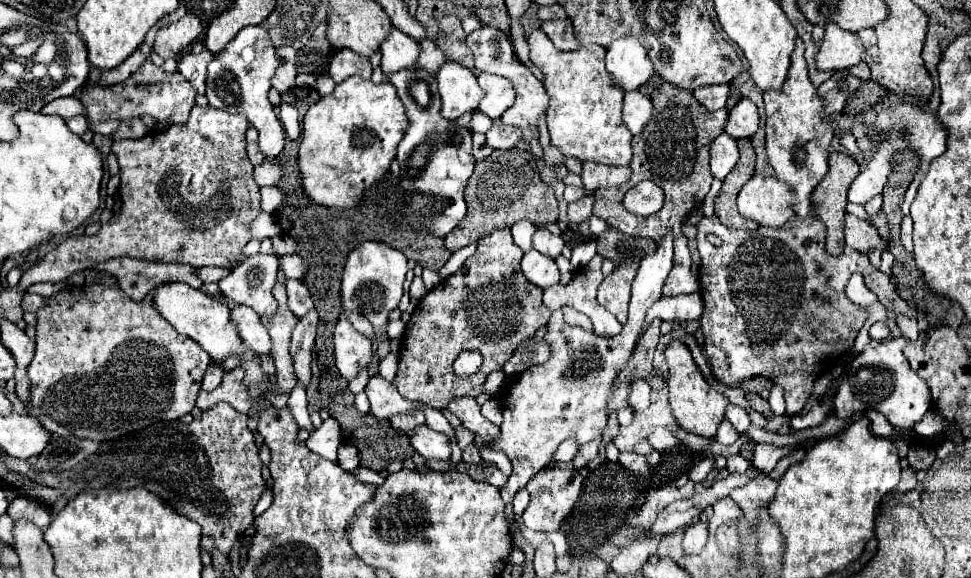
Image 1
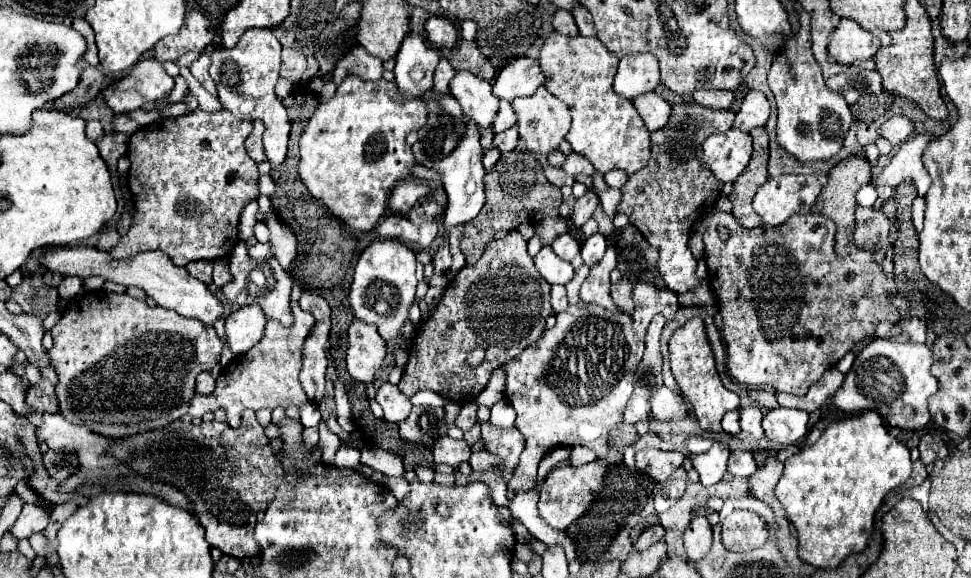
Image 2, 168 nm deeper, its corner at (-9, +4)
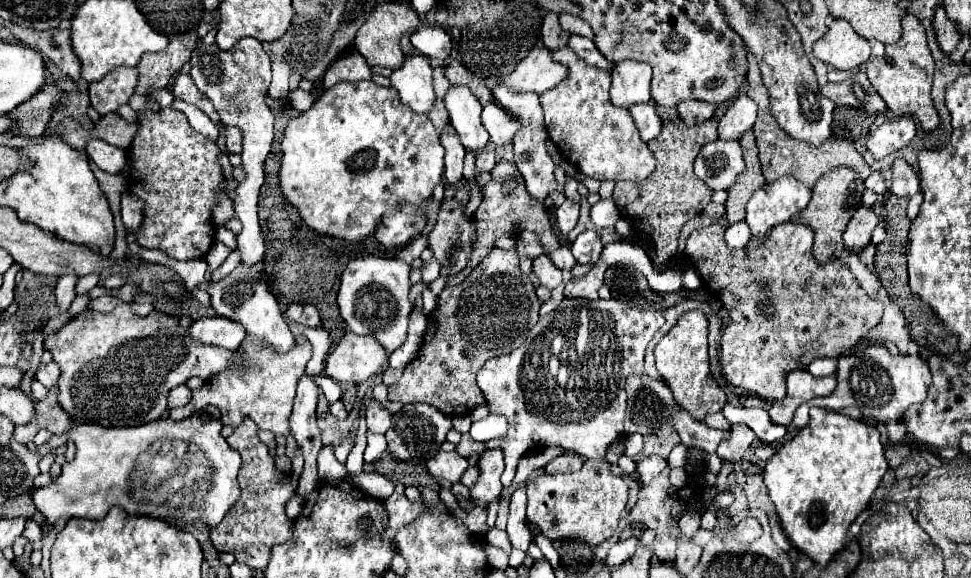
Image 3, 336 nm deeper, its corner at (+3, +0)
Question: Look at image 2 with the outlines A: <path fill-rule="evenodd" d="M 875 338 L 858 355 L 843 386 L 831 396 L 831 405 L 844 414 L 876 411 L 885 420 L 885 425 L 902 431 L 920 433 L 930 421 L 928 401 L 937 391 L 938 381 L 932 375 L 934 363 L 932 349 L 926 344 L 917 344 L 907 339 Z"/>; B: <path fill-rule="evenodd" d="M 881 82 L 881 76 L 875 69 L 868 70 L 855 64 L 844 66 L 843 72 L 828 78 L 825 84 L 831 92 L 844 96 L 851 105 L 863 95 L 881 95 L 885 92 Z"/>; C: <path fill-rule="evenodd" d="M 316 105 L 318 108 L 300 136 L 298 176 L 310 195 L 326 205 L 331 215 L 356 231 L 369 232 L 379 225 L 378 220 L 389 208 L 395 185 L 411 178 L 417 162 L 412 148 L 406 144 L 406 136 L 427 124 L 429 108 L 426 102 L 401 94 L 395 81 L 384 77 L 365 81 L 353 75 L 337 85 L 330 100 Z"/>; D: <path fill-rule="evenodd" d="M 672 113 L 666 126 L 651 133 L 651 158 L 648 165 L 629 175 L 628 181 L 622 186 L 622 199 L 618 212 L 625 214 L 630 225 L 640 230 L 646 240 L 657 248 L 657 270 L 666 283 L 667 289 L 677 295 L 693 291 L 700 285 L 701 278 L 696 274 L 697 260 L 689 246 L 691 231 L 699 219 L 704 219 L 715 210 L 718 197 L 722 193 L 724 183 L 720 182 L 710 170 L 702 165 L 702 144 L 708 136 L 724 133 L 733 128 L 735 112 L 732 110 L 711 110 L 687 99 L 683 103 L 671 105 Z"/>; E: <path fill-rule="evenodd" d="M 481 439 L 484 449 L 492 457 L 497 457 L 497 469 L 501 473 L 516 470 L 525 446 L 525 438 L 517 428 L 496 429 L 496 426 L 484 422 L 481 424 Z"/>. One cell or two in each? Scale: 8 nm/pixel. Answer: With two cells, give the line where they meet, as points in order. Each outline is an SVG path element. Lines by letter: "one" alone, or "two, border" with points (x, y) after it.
A: one
B: one
C: one
D: one
E: one

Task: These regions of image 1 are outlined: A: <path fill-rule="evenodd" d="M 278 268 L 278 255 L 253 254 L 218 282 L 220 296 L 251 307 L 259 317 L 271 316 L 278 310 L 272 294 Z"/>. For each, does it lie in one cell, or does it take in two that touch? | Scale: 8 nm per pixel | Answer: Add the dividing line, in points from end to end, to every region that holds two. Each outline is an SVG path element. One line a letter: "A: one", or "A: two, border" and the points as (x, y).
A: one

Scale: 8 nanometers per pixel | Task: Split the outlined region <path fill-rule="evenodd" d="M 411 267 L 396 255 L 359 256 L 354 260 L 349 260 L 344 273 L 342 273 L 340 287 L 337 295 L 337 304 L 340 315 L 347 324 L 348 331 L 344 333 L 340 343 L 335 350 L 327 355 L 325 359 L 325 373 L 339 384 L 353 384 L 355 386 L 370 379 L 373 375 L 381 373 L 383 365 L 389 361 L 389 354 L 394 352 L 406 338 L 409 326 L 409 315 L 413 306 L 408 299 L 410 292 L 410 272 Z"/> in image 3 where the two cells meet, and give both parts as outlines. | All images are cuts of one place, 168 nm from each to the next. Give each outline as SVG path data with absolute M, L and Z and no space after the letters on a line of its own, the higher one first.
M370 254L349 260L342 273L337 304L348 330L373 336L388 355L404 342L407 335L409 315L414 306L408 299L410 271L410 265L396 255Z
M346 331L335 350L325 359L325 373L339 384L355 386L381 373L388 352L370 335Z

